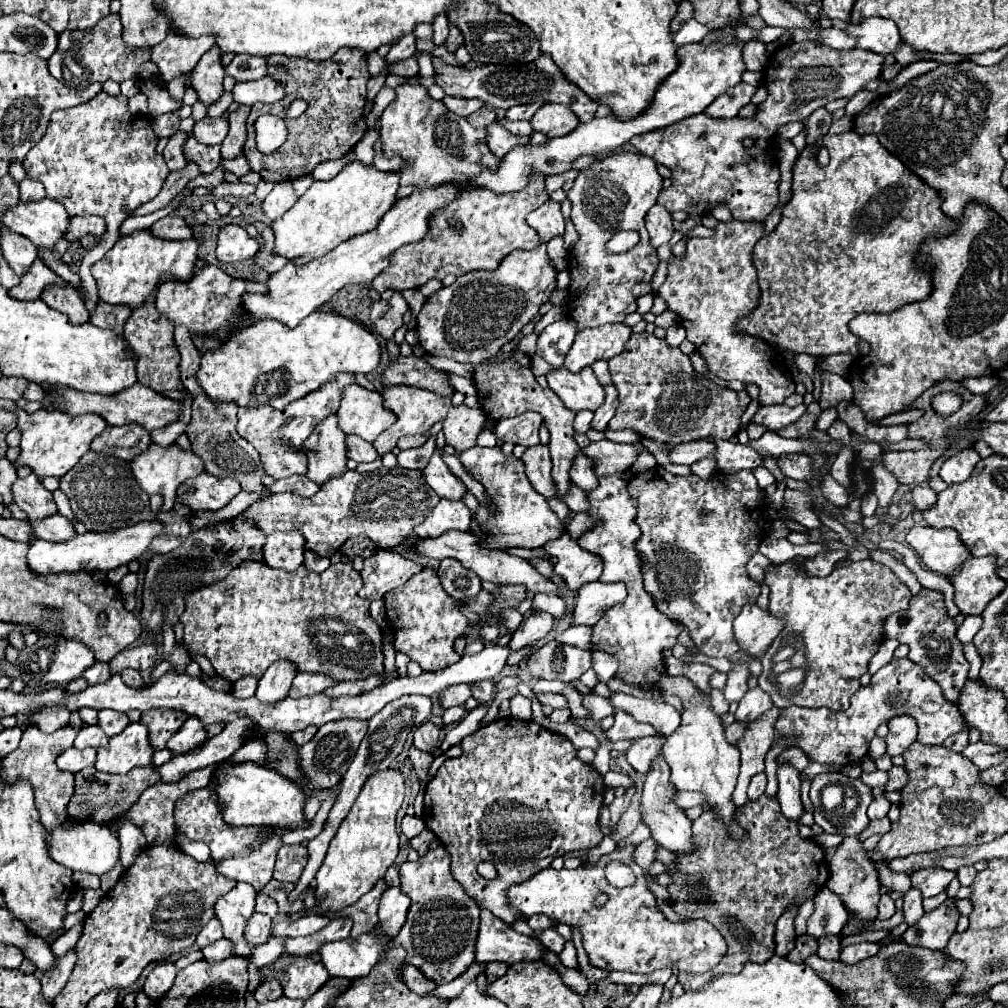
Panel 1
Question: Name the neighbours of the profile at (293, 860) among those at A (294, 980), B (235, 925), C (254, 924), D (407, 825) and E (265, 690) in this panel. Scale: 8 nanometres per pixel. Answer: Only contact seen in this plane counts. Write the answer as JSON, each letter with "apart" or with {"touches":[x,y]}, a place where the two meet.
{"A":"apart","B":"apart","C":"apart","D":"apart","E":"apart"}

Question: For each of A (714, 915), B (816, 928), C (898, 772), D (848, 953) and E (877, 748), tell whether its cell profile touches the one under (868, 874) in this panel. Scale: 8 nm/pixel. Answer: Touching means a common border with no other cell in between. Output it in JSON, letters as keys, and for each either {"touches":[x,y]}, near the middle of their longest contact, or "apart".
{"A":{"touches":[828,874]},"B":{"touches":[838,897]},"C":"apart","D":"apart","E":"apart"}

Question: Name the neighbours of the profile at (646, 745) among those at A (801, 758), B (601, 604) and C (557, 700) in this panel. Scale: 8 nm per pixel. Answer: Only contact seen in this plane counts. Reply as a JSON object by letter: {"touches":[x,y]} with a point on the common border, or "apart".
{"A":"apart","B":"apart","C":"apart"}

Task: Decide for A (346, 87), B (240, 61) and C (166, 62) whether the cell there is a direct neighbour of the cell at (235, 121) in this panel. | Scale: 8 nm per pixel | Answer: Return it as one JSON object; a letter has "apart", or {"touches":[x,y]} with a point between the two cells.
{"A":{"touches":[245,129]},"B":"apart","C":"apart"}

